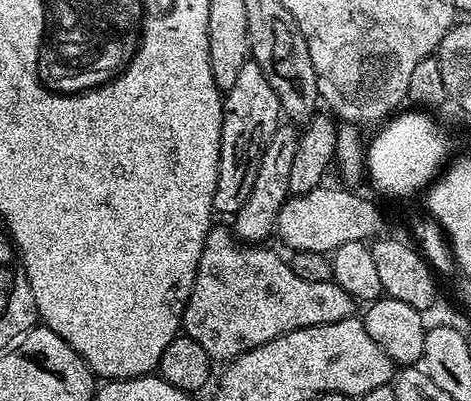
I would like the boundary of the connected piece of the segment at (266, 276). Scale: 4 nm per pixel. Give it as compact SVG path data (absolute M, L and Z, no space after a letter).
M210 226L207 233L207 241L199 257L199 269L195 273L195 285L181 318L184 334L199 341L199 345L207 349L210 359L232 361L237 356L295 329L343 321L354 314L355 300L338 283L303 281L300 273L292 266L289 268L271 248L265 247L269 245L246 245L238 240L228 226L217 226Z

